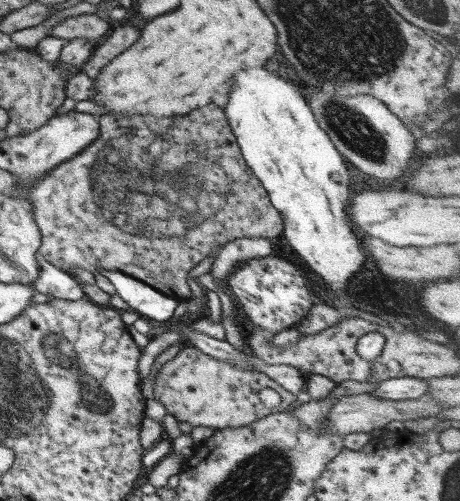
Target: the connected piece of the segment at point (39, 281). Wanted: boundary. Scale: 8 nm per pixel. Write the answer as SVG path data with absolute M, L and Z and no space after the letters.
M39 252L37 259L40 276L33 282L37 292L48 294L52 299L76 301L86 298L81 283L77 278L50 264Z

